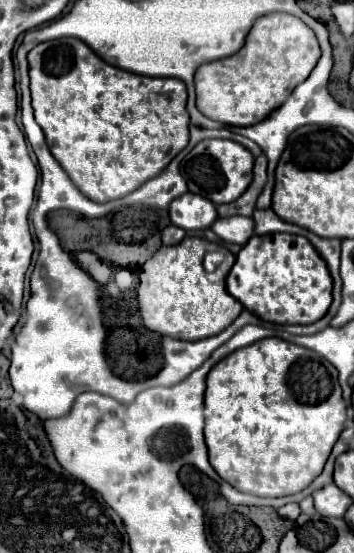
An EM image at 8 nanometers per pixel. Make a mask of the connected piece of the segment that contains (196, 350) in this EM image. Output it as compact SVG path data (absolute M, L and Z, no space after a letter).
M243 310L239 314L239 318L229 328L219 332L217 336L211 336L211 338L205 338L205 340L199 340L199 342L183 342L183 340L175 340L175 338L165 338L163 340L165 358L173 356L175 360L167 360L167 370L165 370L163 376L159 376L159 380L155 380L155 386L173 386L173 384L179 384L181 380L185 380L223 342L227 342L237 330L241 330L247 324L261 324L261 326L265 326L265 322L261 318L257 318L249 310Z

